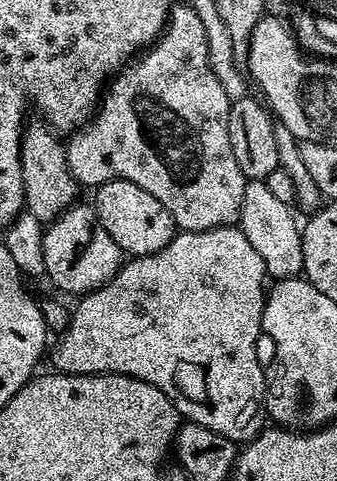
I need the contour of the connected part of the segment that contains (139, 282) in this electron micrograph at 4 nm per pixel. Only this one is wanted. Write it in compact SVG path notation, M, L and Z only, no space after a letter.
M237 225L232 226L217 226L211 230L184 230L175 233L174 239L169 242L164 248L160 248L160 252L152 252L151 254L139 254L131 257L129 260L123 261L122 266L116 272L114 279L108 284L104 284L100 289L93 290L91 294L83 294L77 299L78 307L73 307L70 322L65 330L61 331L58 343L54 346L54 366L55 371L63 374L123 374L124 376L132 376L136 380L144 380L148 384L152 384L156 388L160 388L164 392L164 396L168 396L168 400L172 400L172 404L177 408L179 415L185 421L195 422L204 428L208 428L212 432L216 432L220 436L224 436L229 442L235 444L245 444L252 441L255 436L261 434L264 429L264 399L266 397L266 370L264 362L258 359L258 337L263 337L264 331L262 328L262 313L266 307L266 299L268 297L268 275L264 268L264 260L260 260L260 252L256 252L256 248L252 248L252 243L249 242L248 236L244 236L244 232Z

